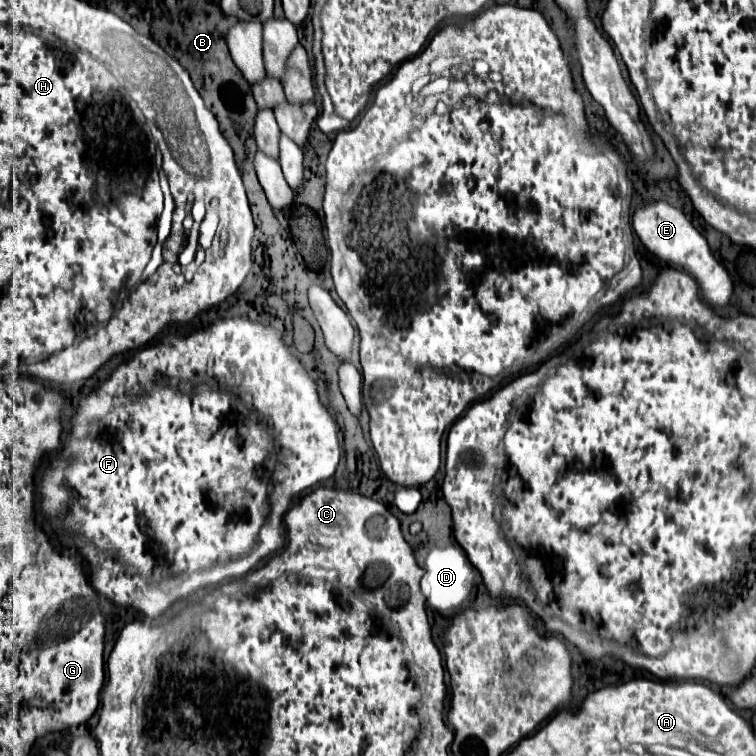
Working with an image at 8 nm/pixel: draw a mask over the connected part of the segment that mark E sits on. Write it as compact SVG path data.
M664 201L644 205L634 215L634 231L652 255L690 273L698 281L698 287L700 287L706 303L710 303L712 307L728 307L730 305L734 287L732 287L732 281L730 281L726 269L714 259L706 239L692 227L692 223L684 217L682 211L678 211L676 207L672 207Z

